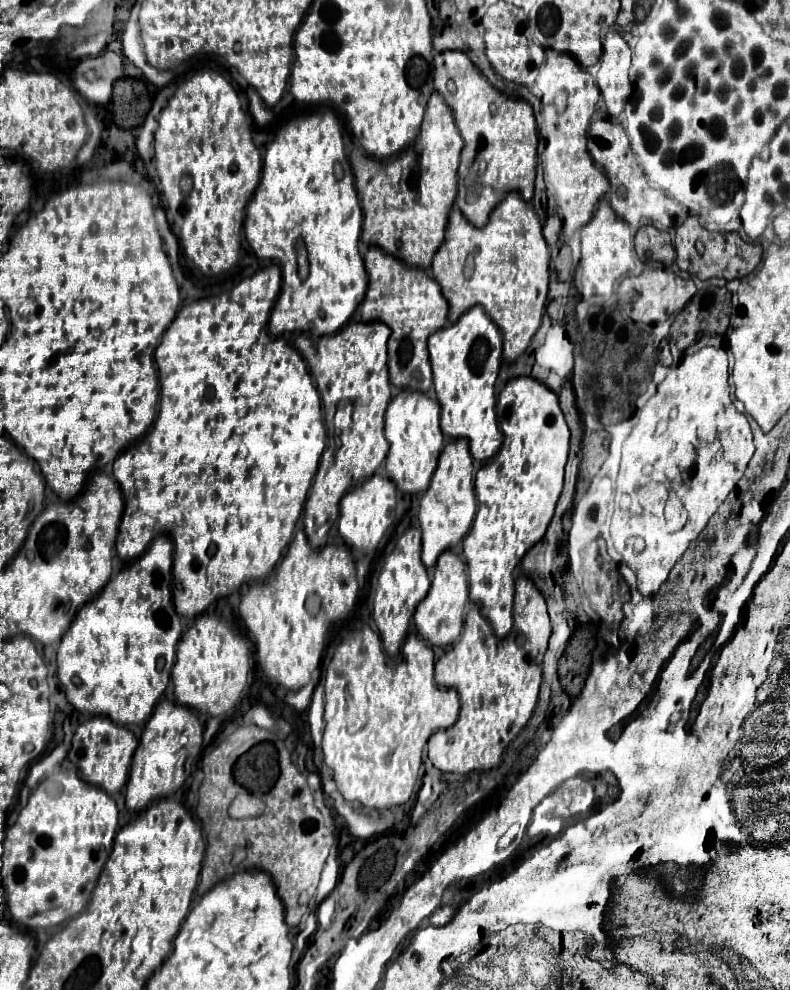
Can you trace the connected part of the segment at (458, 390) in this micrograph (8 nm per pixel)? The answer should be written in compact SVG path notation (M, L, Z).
M479 307L469 309L451 327L429 337L433 387L441 405L441 429L451 439L467 439L471 457L487 463L499 453L503 435L495 413L495 381L501 365L501 333Z

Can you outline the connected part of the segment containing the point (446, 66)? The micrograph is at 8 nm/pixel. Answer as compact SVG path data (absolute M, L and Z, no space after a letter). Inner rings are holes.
M445 51L437 53L433 61L435 69L435 91L445 99L445 105L451 109L455 125L465 141L461 151L461 165L459 165L459 193L455 205L461 209L463 217L471 221L471 225L483 227L495 209L495 201L503 201L503 197L511 191L519 193L525 201L533 197L533 183L535 183L535 167L537 167L537 125L533 117L533 109L525 101L513 101L505 95L497 93L487 79L479 73L479 69L469 61L469 57L461 51Z

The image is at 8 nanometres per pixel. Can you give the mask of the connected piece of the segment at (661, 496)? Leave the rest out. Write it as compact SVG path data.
M703 347L693 355L685 355L677 367L669 369L667 379L643 407L637 425L623 445L615 509L611 517L611 537L621 559L635 571L637 589L643 597L651 595L649 591L657 593L657 589L667 581L669 571L683 557L689 543L707 527L717 507L735 489L741 473L755 453L749 421L731 401L728 378L725 349Z

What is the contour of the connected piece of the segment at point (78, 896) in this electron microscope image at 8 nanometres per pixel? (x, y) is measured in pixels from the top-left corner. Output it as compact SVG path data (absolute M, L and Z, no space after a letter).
M61 771L41 781L5 837L1 877L13 921L55 929L79 915L113 849L117 821L115 801L103 789L81 781L77 771Z

